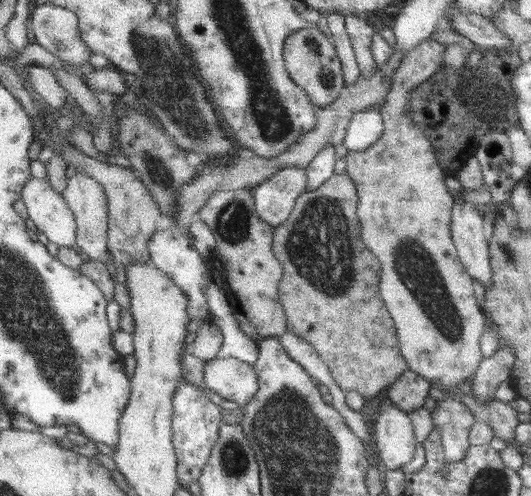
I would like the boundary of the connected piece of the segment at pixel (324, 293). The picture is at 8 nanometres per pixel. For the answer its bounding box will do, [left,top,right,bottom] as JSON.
[272,173,409,399]

